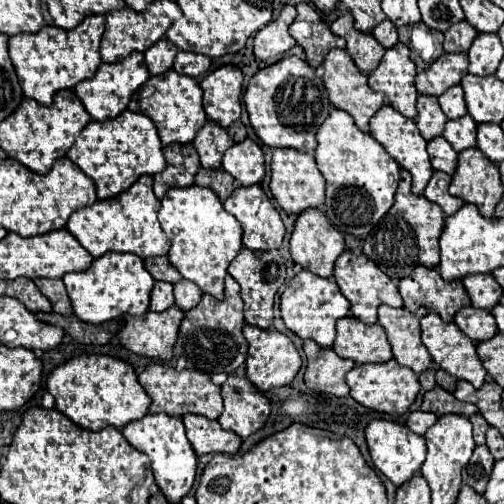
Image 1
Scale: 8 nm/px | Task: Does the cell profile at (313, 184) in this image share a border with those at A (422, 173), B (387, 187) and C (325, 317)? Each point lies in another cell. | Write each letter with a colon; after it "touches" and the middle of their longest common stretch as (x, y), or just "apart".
A: apart
B: touches (321, 175)
C: apart

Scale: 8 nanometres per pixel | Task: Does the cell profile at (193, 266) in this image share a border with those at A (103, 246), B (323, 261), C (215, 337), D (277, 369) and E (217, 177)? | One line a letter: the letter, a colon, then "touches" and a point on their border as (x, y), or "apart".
A: touches (163, 229)
B: apart
C: touches (223, 291)
D: apart
E: touches (210, 189)

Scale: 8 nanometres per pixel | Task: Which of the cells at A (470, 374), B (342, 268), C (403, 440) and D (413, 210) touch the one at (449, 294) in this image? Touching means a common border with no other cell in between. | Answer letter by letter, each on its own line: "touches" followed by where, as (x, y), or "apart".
A: touches (441, 316)
B: touches (399, 294)
C: apart
D: touches (414, 269)

